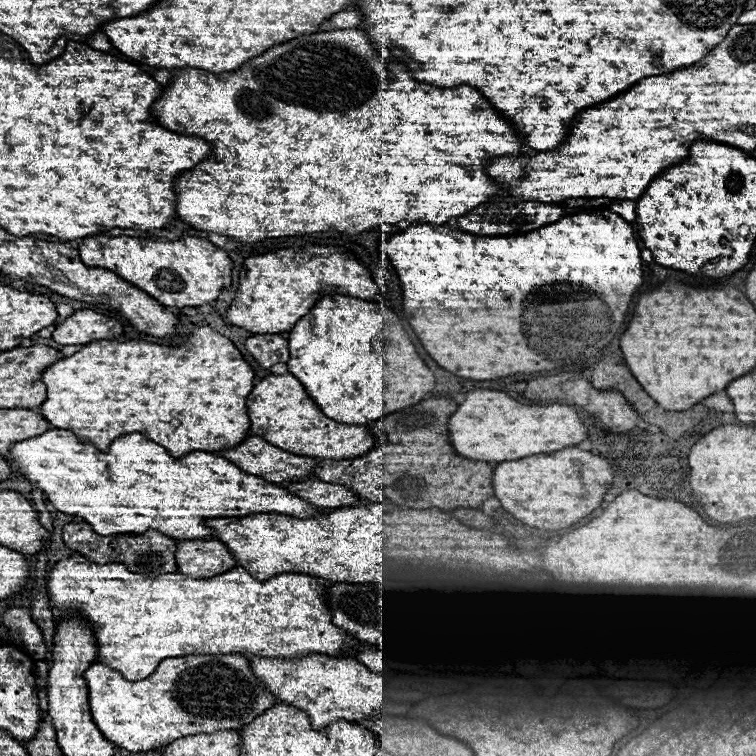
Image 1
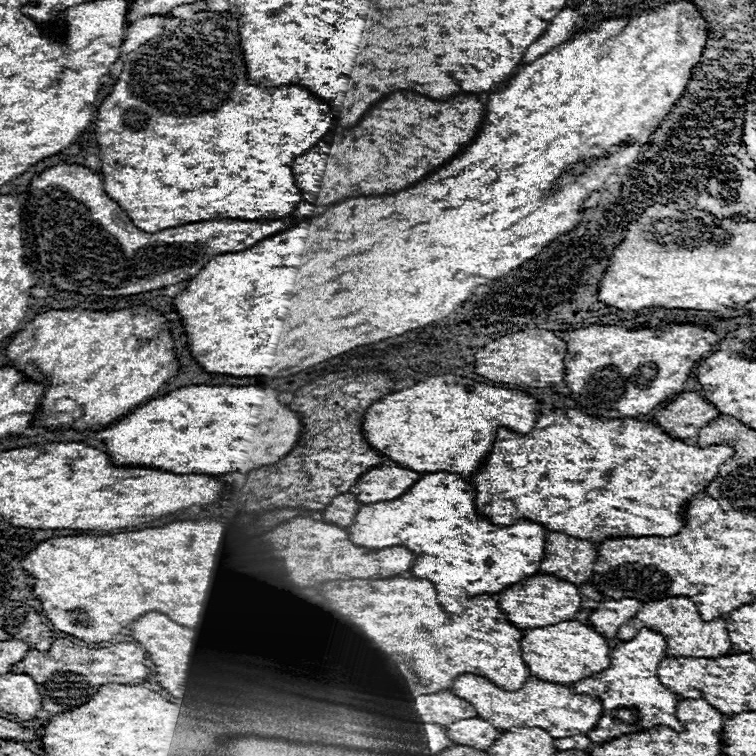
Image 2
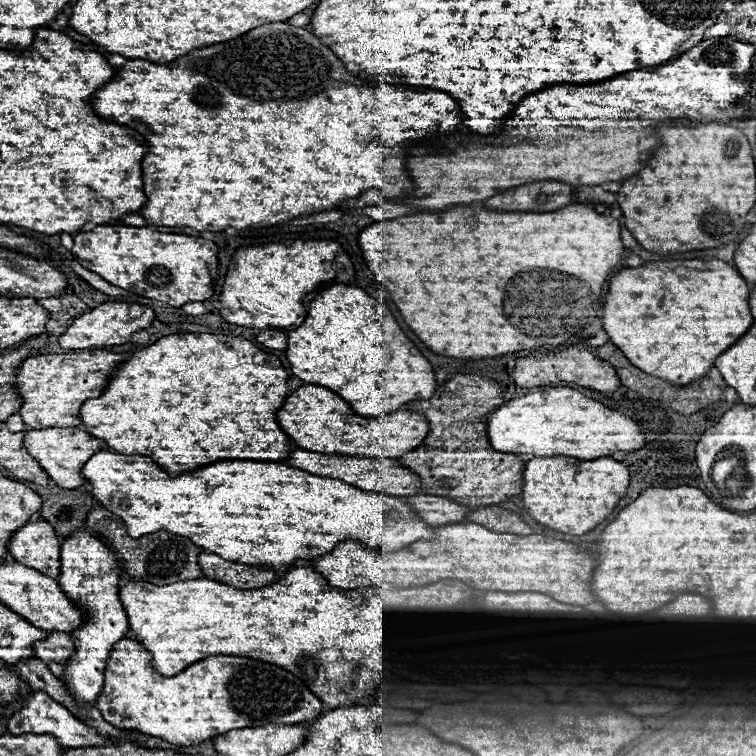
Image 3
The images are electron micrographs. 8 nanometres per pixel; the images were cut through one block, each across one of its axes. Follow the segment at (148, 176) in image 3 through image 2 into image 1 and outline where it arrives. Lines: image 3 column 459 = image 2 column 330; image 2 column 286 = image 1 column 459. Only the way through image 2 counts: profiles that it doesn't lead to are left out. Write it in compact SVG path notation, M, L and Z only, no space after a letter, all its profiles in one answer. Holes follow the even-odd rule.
M356 28L346 30L330 30L330 32L314 32L302 34L298 38L286 40L278 46L268 48L260 56L248 60L242 68L234 72L208 72L200 68L180 68L174 70L170 84L162 88L162 94L154 100L150 112L164 128L184 134L198 136L210 144L210 154L196 168L182 172L174 180L176 192L176 216L178 220L190 224L192 228L218 232L222 236L236 238L240 242L262 242L266 238L282 238L282 236L298 236L310 232L344 232L344 234L360 234L364 230L372 230L382 223L396 224L402 220L408 222L426 222L434 226L442 226L452 216L464 216L470 208L476 208L486 198L494 196L500 186L488 180L484 172L484 164L492 160L492 156L508 156L510 152L522 152L524 144L514 126L508 124L486 100L482 100L476 88L460 85L454 88L439 88L422 84L410 76L410 70L404 62L394 56L384 60L376 48L368 42L366 34Z

